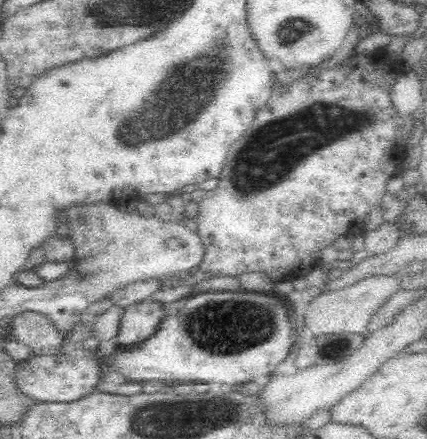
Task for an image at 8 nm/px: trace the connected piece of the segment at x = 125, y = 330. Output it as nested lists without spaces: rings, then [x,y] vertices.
[[[142,301],[130,304],[121,319],[120,333],[116,337],[116,351],[139,348],[155,335],[164,318],[164,310],[158,302]]]

